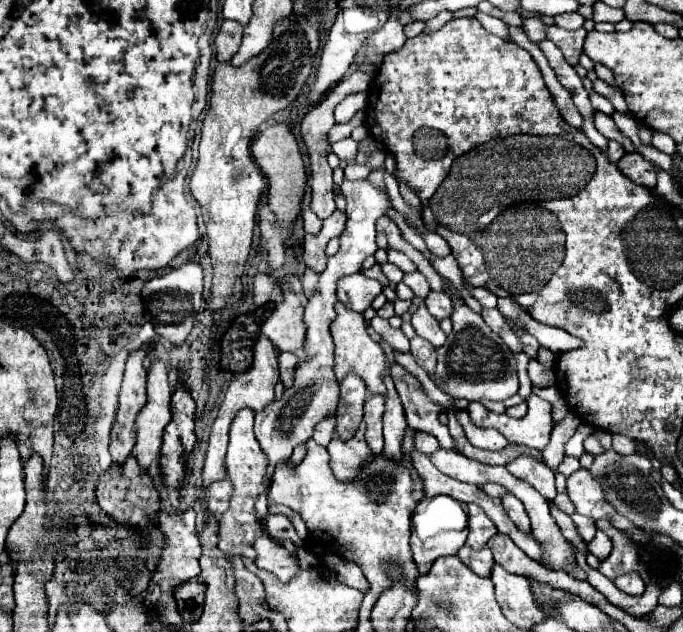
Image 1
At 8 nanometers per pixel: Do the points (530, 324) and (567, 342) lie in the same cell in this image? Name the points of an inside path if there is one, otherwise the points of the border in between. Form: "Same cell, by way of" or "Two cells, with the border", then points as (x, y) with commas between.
Same cell, by way of (549, 338)

